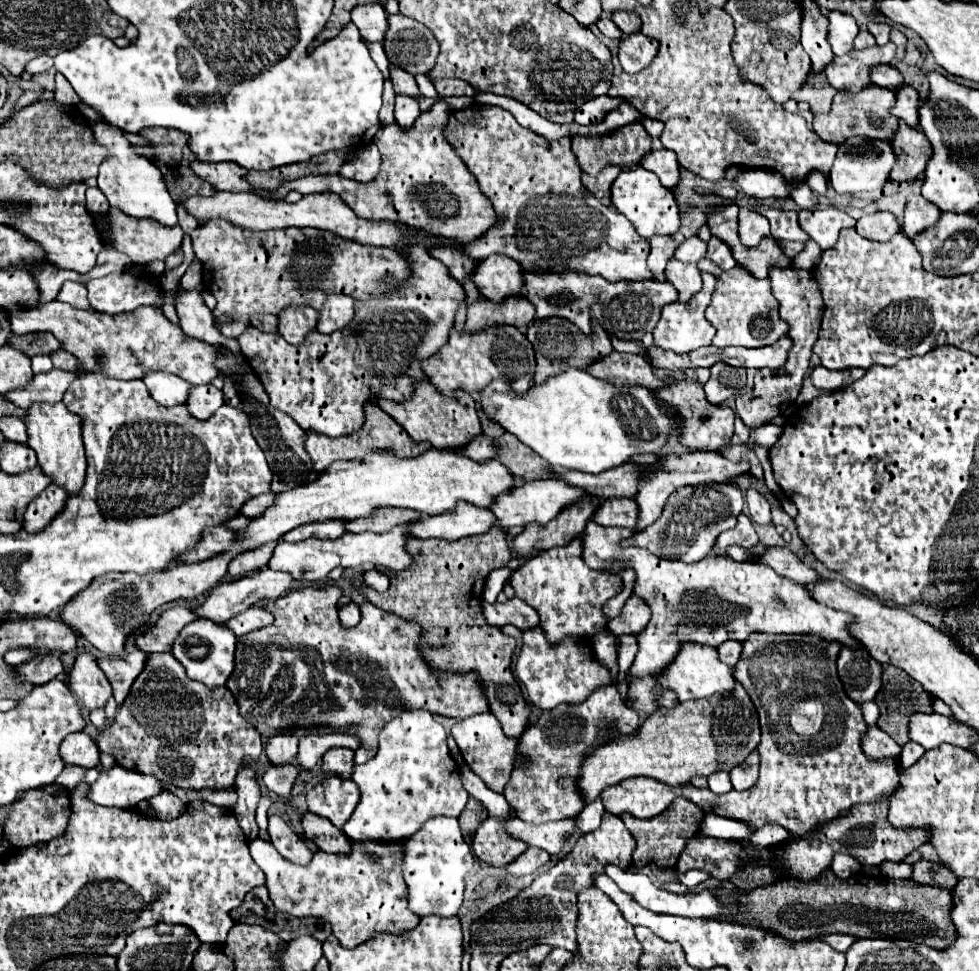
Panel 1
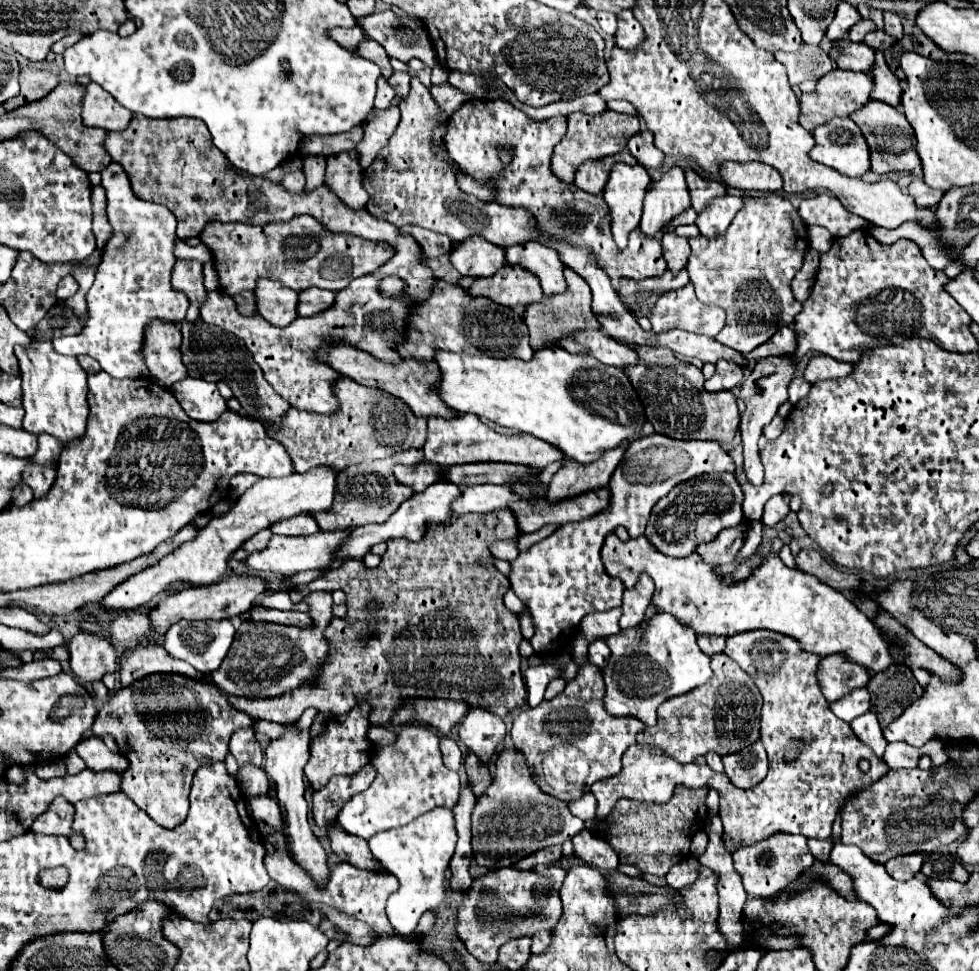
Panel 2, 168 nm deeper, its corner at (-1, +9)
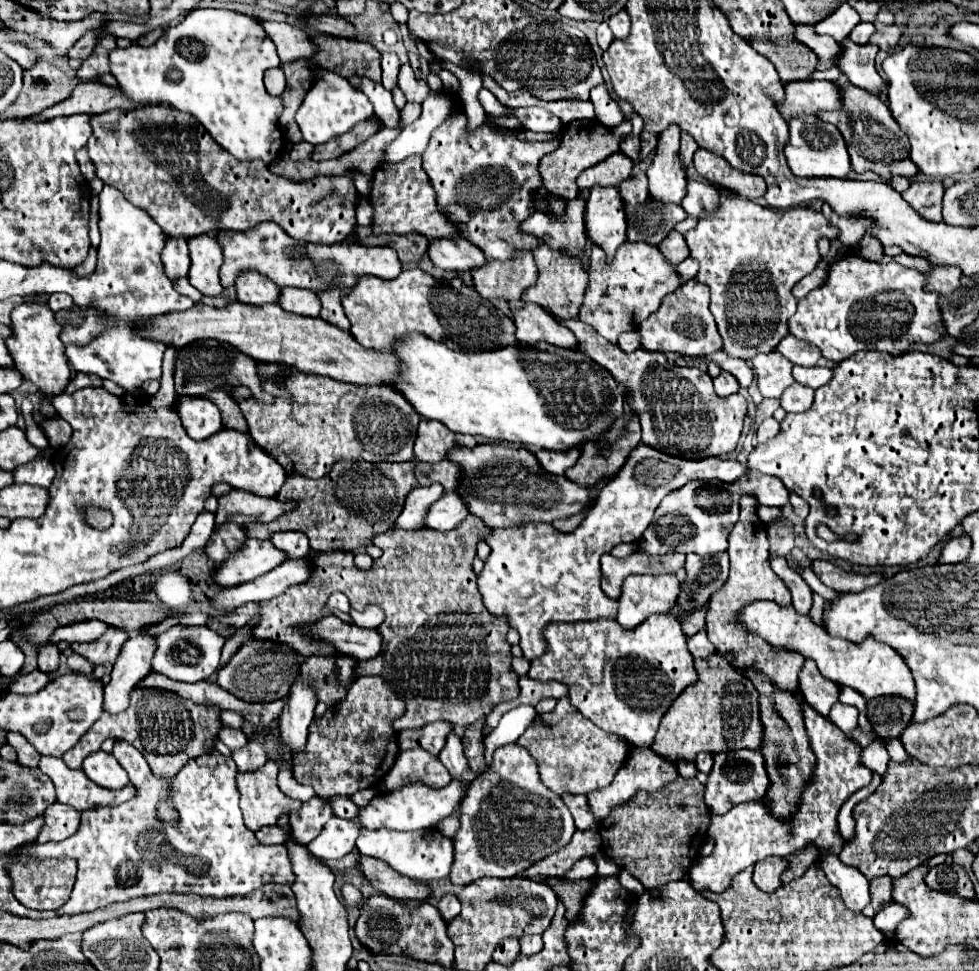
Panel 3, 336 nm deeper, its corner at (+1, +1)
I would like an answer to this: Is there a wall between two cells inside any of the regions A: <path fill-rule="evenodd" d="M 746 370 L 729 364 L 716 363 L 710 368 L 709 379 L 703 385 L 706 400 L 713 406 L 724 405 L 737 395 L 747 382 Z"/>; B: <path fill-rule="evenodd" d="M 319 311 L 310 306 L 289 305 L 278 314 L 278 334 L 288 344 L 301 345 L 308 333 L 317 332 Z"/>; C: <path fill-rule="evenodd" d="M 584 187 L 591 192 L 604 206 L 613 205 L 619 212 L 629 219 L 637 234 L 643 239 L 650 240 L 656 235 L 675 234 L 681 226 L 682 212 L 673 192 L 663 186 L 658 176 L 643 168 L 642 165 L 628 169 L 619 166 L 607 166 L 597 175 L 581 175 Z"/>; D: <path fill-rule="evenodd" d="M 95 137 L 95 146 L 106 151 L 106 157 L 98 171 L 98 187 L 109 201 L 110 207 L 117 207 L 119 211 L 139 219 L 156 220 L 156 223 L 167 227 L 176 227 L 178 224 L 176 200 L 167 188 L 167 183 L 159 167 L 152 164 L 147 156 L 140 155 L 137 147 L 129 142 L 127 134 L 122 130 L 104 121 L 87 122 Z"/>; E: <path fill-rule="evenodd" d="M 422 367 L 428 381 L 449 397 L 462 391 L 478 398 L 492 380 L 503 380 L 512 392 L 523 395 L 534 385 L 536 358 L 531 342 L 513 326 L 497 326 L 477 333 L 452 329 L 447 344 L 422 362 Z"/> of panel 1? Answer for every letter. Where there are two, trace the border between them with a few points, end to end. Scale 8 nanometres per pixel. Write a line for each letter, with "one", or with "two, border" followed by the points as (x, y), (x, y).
A: one
B: one
C: two, border (622, 169), (612, 181), (610, 188), (612, 204)
D: one
E: one

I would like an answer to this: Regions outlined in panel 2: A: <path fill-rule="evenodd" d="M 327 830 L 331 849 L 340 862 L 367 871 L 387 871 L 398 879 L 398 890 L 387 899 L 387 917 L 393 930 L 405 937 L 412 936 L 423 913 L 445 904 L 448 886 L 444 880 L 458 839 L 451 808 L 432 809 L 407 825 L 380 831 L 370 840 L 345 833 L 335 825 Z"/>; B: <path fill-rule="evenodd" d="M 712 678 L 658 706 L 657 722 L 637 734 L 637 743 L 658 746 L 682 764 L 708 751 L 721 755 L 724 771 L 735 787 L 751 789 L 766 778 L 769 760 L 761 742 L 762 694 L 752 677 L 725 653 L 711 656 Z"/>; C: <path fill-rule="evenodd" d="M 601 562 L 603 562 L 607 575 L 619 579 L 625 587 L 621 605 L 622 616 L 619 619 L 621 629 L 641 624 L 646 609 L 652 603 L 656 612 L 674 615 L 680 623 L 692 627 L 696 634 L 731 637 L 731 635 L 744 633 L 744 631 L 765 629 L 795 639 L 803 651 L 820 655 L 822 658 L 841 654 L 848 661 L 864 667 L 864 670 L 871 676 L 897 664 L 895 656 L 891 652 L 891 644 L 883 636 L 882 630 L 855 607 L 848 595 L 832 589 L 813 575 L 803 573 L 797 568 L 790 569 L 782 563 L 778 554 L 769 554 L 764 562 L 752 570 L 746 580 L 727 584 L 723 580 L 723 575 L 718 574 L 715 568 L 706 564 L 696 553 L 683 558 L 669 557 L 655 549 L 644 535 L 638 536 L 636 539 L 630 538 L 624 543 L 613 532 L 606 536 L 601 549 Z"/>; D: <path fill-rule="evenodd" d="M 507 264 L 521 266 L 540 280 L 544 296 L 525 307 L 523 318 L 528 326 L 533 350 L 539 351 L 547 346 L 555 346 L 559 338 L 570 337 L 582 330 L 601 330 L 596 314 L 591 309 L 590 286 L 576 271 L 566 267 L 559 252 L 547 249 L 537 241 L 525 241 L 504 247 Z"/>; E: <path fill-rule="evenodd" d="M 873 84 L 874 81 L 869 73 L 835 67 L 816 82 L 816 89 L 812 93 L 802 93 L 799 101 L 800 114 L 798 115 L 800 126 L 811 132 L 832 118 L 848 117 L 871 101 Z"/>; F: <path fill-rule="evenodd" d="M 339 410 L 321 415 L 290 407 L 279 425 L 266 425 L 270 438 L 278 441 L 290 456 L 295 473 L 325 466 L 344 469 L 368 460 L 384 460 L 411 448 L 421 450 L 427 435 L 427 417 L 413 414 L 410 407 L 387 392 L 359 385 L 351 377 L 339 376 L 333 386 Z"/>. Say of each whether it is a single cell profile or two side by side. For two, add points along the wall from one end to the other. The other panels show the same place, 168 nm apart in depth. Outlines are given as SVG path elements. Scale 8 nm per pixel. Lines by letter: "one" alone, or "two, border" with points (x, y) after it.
A: two, border (368, 840), (368, 846), (373, 856), (386, 870)
B: two, border (760, 740), (758, 739), (739, 750), (721, 756)
C: two, border (625, 589), (634, 586), (636, 579), (642, 573), (646, 573), (654, 584), (652, 602)
D: two, border (564, 265), (562, 273), (565, 280), (565, 289), (562, 293), (544, 296)
E: one
F: one

